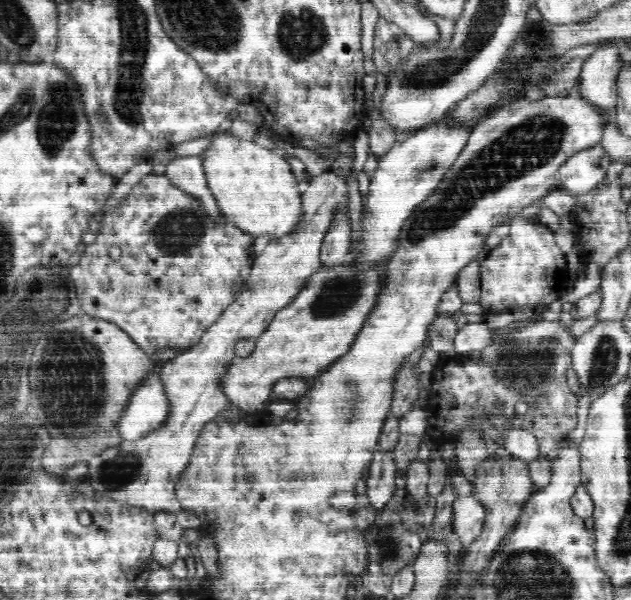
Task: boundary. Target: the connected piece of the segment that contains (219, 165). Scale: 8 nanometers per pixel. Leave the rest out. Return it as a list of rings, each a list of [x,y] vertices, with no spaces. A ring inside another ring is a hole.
[[[226,131],[214,133],[212,142],[206,147],[202,157],[209,189],[230,224],[250,236],[266,235],[270,240],[286,238],[301,225],[302,219],[305,218],[302,193],[290,165],[285,160],[285,155],[281,152],[270,150],[260,141],[243,140]]]

